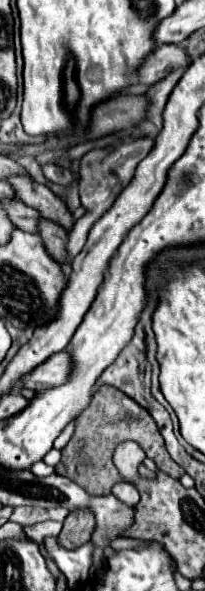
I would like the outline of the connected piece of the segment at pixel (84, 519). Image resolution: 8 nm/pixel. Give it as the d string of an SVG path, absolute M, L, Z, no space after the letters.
M89 508L69 512L69 516L65 518L65 524L63 524L63 530L59 534L61 546L65 546L67 550L75 550L75 548L87 544L91 540L93 526L95 526L95 516Z

